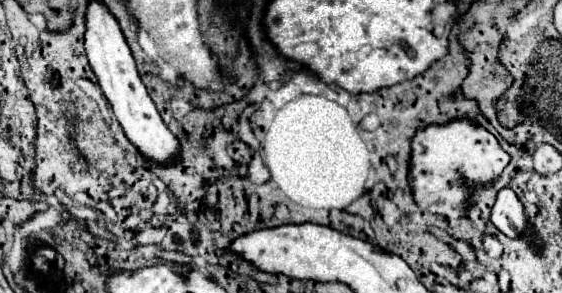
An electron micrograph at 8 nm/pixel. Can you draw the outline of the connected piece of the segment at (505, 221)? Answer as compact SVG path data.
M503 187L497 193L495 205L491 207L491 223L507 237L519 237L521 231L527 227L523 205L509 187Z

